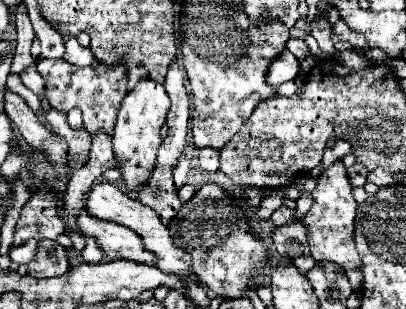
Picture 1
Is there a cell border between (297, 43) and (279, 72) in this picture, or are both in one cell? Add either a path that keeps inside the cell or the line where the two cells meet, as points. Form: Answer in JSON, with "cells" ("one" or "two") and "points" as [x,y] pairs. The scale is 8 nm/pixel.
{"cells":"two","points":[[287,49],[289,50],[289,52],[291,52],[291,54],[294,54],[300,60],[300,63]]}

